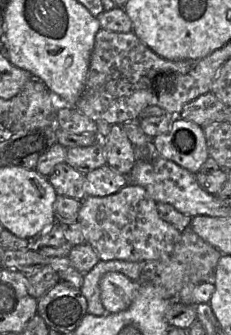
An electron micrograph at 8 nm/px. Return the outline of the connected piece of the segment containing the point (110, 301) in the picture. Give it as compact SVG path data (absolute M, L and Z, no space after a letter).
M118 272L106 273L100 281L101 302L107 314L130 307L137 291L137 282Z

